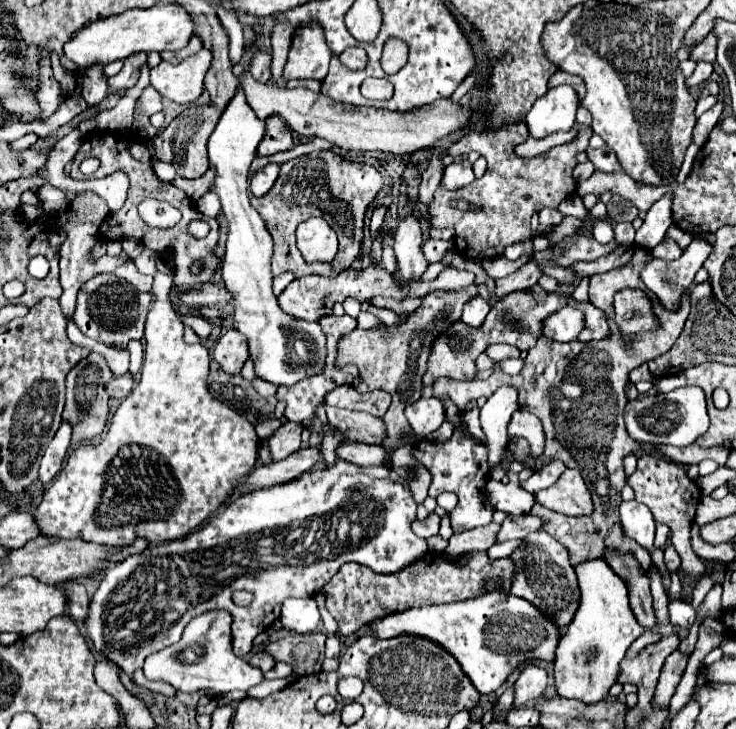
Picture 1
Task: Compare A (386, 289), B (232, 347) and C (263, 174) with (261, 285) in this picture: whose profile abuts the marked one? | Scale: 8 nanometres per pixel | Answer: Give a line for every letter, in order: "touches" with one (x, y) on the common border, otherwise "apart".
A: touches (290, 315)
B: touches (244, 336)
C: touches (249, 185)

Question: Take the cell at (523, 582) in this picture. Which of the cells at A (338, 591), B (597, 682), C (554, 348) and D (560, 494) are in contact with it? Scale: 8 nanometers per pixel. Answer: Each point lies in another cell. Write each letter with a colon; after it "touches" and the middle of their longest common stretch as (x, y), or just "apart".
A: touches (513, 573)
B: touches (579, 595)
C: touches (560, 544)
D: apart

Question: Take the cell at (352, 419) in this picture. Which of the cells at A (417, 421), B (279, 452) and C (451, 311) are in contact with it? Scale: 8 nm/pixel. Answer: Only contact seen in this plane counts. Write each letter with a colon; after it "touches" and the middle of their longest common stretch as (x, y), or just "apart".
A: apart
B: apart
C: touches (385, 429)

